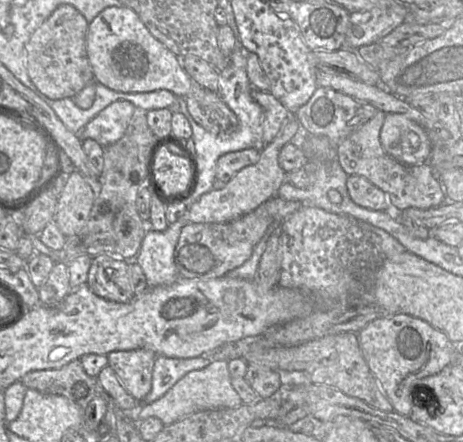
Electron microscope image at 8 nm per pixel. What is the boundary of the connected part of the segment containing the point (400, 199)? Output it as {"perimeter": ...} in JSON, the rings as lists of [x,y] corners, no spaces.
{"perimeter":[[[377,111],[365,124],[351,133],[337,147],[337,160],[344,172],[368,179],[388,197],[392,212],[402,212],[409,208],[430,209],[447,202],[442,184],[428,163],[405,165],[393,159],[383,149],[380,131],[386,113]]]}

